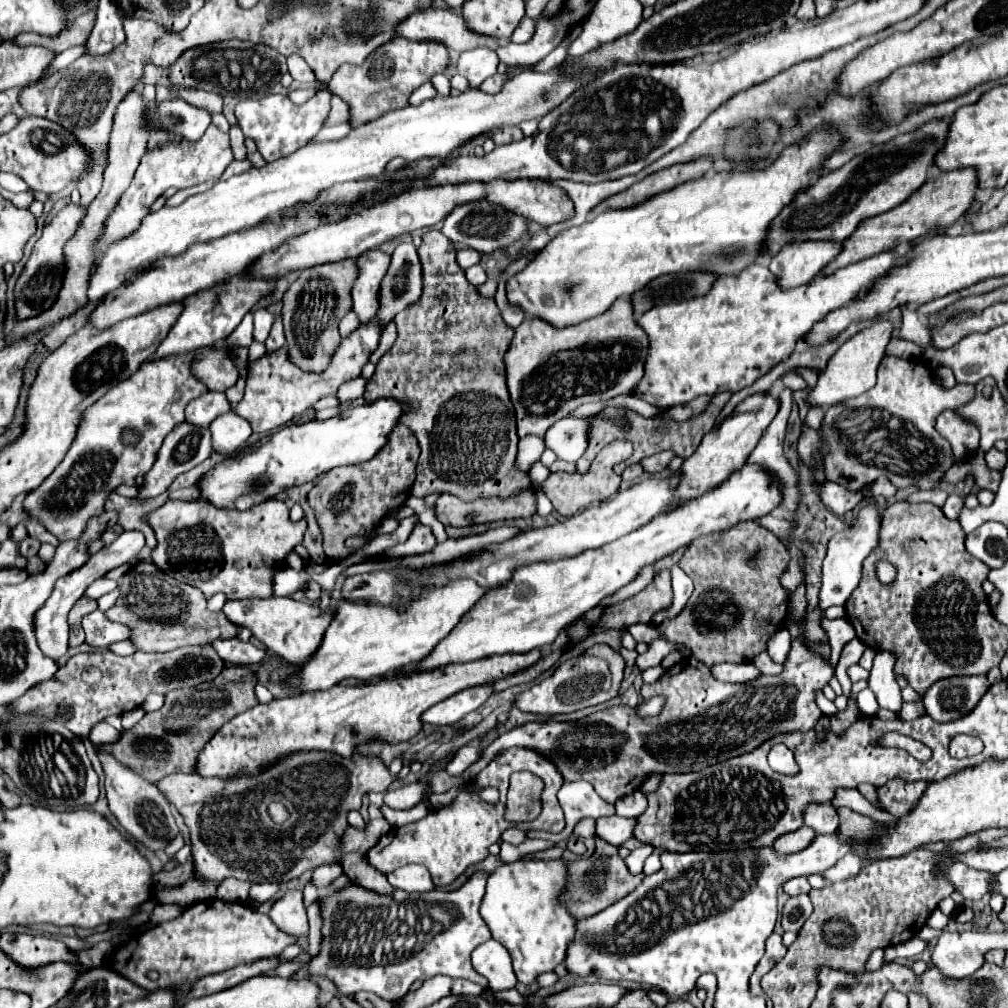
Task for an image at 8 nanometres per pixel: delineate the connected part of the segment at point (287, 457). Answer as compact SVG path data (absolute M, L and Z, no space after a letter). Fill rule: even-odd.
M377 400L373 404L361 404L361 406L355 406L355 408L347 408L347 410L341 412L341 416L333 416L333 418L327 418L327 420L309 420L309 422L303 422L303 424L285 426L285 428L273 432L273 434L265 434L255 442L253 448L249 448L249 446L239 448L237 454L225 458L223 462L219 462L211 470L207 470L197 480L199 500L209 502L215 508L249 510L249 508L265 502L267 498L275 498L279 492L283 492L287 488L293 488L293 486L315 480L319 474L329 472L331 468L367 462L385 444L385 438L395 428L401 412L403 412L403 408L399 406L399 402L395 402L395 400Z

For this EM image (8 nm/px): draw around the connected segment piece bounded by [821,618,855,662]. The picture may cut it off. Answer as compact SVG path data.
M839 618L839 620L821 620L827 636L829 636L829 644L831 644L831 662L839 662L839 654L843 650L843 646L855 638L855 628L847 622L847 618Z

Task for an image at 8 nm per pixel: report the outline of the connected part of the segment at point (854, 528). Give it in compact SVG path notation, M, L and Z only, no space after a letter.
M867 504L859 510L857 520L841 530L839 534L835 534L829 540L829 548L822 565L822 586L821 608L829 608L833 604L845 604L849 594L855 590L855 586L859 584L861 578L861 562L879 546L879 530L881 530L881 514L877 510L877 504Z

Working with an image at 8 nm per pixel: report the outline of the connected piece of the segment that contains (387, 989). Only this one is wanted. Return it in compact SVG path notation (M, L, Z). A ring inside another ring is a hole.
M477 872L471 876L469 882L465 882L459 890L443 892L443 890L431 890L431 892L405 892L405 890L393 890L387 894L367 890L355 882L347 884L341 890L333 890L327 896L319 898L319 914L321 914L321 948L319 954L313 956L303 968L299 968L291 978L311 978L311 976L325 976L329 978L337 990L345 996L353 996L355 992L367 990L383 1000L397 1000L403 998L411 984L415 980L427 980L435 974L447 974L453 978L465 978L481 984L487 988L487 980L477 974L471 966L471 952L481 944L491 940L491 932L485 924L485 920L479 914L481 900L485 896L485 872ZM433 922L439 924L439 930L433 928Z

